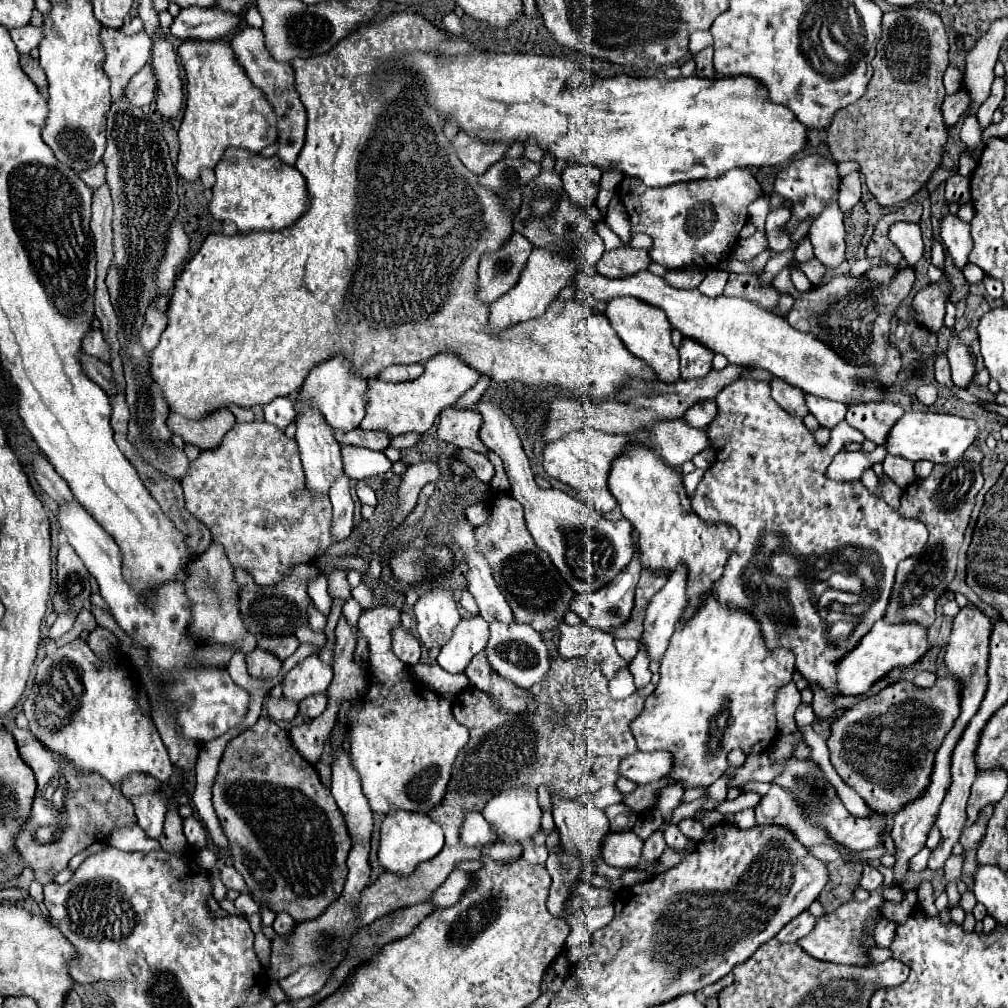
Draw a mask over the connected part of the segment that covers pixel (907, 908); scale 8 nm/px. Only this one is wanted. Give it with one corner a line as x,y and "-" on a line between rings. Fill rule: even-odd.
915,891
906,892
905,899
901,902
885,901
881,907
881,913
897,925
903,924
911,915
912,907
914,908
917,900
918,897

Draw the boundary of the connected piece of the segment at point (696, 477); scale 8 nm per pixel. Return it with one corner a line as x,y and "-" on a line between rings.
695,469
693,473
689,473
689,475
685,475
685,477
683,477
683,485
685,485
685,489
687,489
687,493
689,493
689,495
693,495
695,487
697,487
697,485
699,485
699,481
703,479
703,475
705,475
705,469

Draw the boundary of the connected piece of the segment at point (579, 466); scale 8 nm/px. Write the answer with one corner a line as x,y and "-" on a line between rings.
581,429
575,433
567,433
567,437
561,437
559,441
547,443
543,449
543,469
549,477
563,481
565,485
579,491
579,495
593,505
599,513
609,513
617,507
615,497
609,493
607,487
607,473
611,467
611,461
621,453
631,439
627,435
609,435
599,433
595,429

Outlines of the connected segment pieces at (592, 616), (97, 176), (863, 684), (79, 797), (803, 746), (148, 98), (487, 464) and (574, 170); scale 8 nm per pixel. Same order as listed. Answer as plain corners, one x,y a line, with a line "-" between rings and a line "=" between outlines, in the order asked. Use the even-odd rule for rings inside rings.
633,531
633,541
635,541
635,553
633,553
633,559
631,563
619,573
619,577
615,577
615,581
607,583
603,589
595,591
595,593
589,593
589,595
575,595
571,599
571,611
575,611
587,625
595,627
595,629
601,629
601,631
607,631
607,633
613,633
617,627
621,627
629,617
631,617
631,611
635,607
635,587
637,587
637,581
639,581
639,575
641,575
641,561
639,561
639,539
637,539
637,533
=
97,163
95,167
79,173
79,177
81,177
91,189
95,189
95,187
99,187
99,185
105,183
105,165
103,165
103,163
=
877,621
873,629
847,653
843,659
835,661
835,673
837,673
837,689
841,695
859,695
867,693
871,685
887,675
895,667
907,667
915,661
919,661
927,651
931,649
931,643
927,639
927,631
915,623
901,623
901,625
889,625
885,621
=
15,727
13,737
17,741
21,757
27,761
27,765
35,771
37,777
33,809
15,845
23,861
35,871
35,879
45,885
53,881
53,875
67,867
73,855
77,855
95,841
105,841
113,829
133,825
137,823
137,819
133,813
133,805
121,793
121,785
111,785
109,781
103,781
99,773
91,773
91,777
79,777
71,761
59,757
59,753
43,749
43,745
35,741
35,735
31,735
29,729
-
37,827
53,829
53,837
41,843
37,839
=
797,741
795,751
787,761
807,761
807,757
811,757
811,747
805,741
=
147,63
139,73
135,73
135,77
131,77
125,97
133,105
143,107
155,99
155,91
157,91
157,79
155,79
155,73
151,69
151,63
=
459,449
459,451
455,451
453,457
467,463
475,471
475,477
485,481
485,483
489,483
493,479
493,475
495,475
495,469
493,469
491,461
481,453
475,453
471,449
=
569,165
563,173
563,189
567,191
569,199
579,207
589,207
597,199
601,169
591,165

